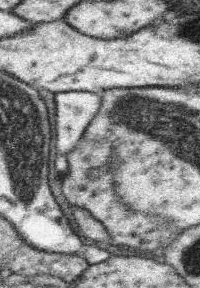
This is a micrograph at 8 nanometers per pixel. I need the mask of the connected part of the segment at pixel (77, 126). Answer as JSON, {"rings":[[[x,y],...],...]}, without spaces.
{"rings":[[[87,90],[58,92],[56,102],[55,130],[57,154],[69,156],[77,147],[85,132],[101,109],[102,95]]]}

